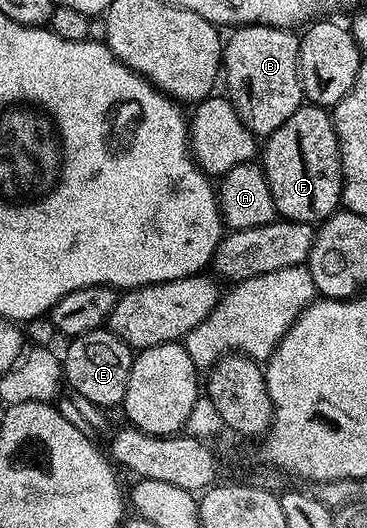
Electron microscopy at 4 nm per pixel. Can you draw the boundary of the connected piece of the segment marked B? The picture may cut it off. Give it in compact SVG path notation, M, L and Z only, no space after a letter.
M245 25L230 31L229 37L226 39L223 48L223 63L222 69L225 73L225 82L227 78L227 90L225 90L226 97L230 98L231 103L235 105L235 111L243 118L243 122L250 128L256 136L266 136L273 133L277 128L281 128L281 124L285 124L285 120L289 120L289 116L293 116L293 112L297 112L300 106L304 105L305 99L303 96L303 85L299 79L299 39L298 33L292 32L290 29L279 29L271 26L260 25Z

